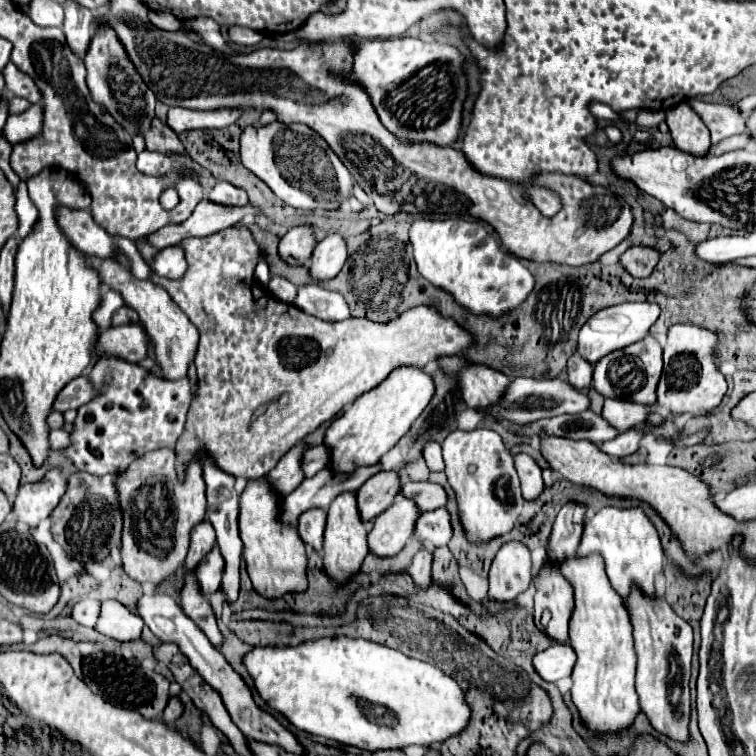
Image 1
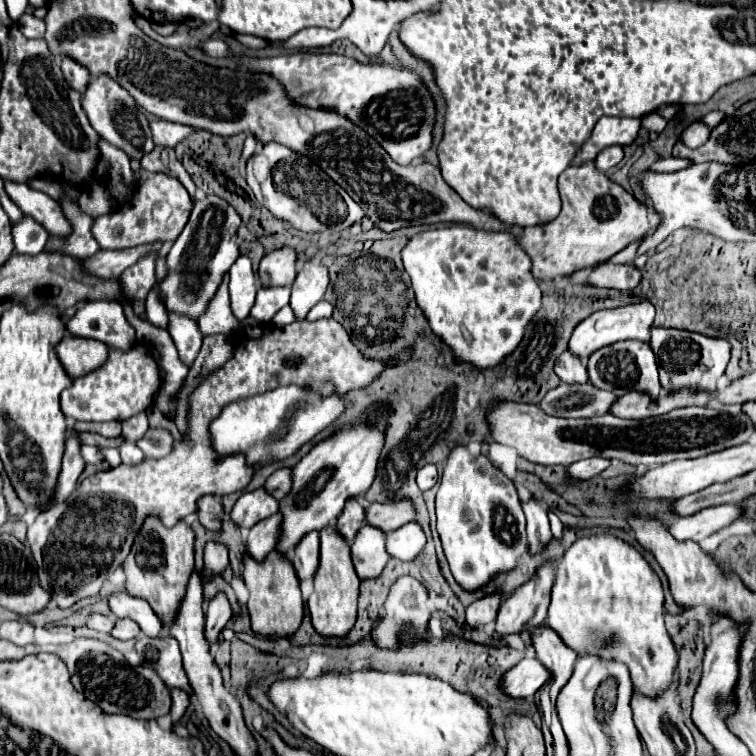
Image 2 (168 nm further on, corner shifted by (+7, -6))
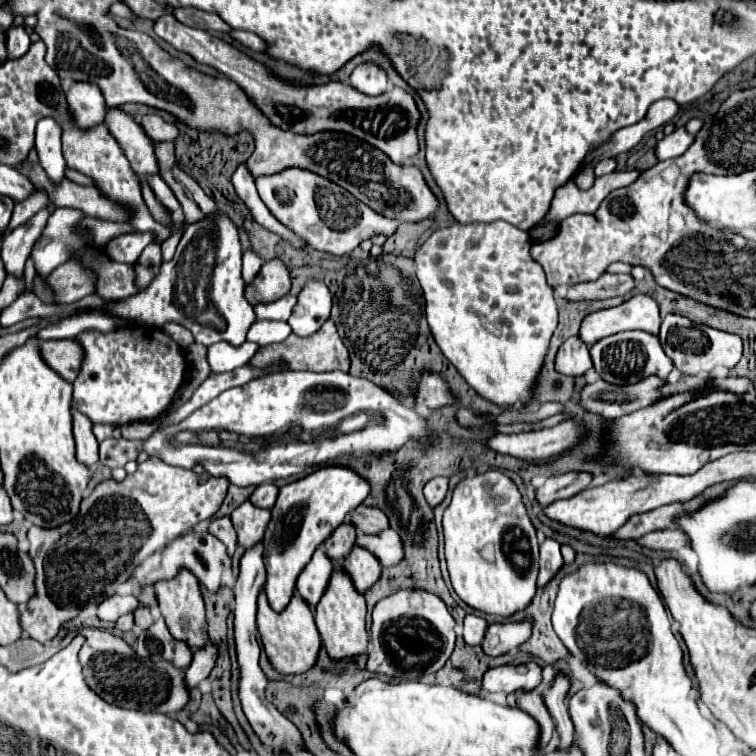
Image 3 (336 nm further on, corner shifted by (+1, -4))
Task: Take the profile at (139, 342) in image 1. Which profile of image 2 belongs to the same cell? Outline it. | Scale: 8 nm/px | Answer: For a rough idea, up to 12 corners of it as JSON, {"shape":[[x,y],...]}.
{"shape":[[64,336],[56,354],[68,376],[104,364],[108,346]]}

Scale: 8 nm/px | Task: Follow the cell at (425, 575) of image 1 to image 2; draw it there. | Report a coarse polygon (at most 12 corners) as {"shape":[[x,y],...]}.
{"shape":[[412,576],[398,578],[370,636],[398,650],[406,626],[428,640],[428,592]]}

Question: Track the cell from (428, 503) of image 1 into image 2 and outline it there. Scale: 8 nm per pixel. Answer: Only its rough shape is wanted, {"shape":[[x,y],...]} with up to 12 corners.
{"shape":[[410,500],[370,504],[366,524],[392,532],[414,518]]}

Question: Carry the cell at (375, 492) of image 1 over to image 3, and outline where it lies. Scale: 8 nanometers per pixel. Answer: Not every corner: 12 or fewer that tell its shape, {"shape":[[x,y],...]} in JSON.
{"shape":[[342,522],[324,542],[332,560],[344,560],[356,544],[356,528]]}

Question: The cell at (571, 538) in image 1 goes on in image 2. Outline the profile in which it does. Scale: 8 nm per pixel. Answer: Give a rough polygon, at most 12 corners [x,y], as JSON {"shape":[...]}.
{"shape":[[554,566],[508,596],[496,634],[520,634],[544,622]]}

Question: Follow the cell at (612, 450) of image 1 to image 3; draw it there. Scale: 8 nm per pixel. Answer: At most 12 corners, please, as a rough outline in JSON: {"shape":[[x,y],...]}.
{"shape":[[590,472],[550,476],[536,490],[542,506],[588,488]]}

